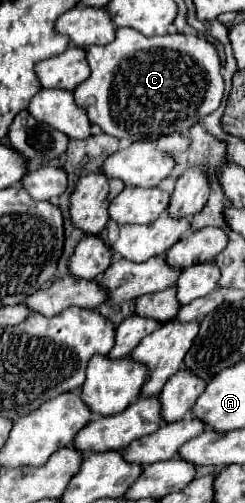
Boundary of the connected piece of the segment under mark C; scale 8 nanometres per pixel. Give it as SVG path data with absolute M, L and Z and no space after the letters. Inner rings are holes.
M118 28L116 40L106 46L88 48L88 64L92 74L74 88L74 100L88 112L92 124L98 124L106 134L130 142L158 140L174 132L188 132L196 122L214 112L224 96L224 78L220 74L220 56L214 44L194 34L144 36L134 28Z

